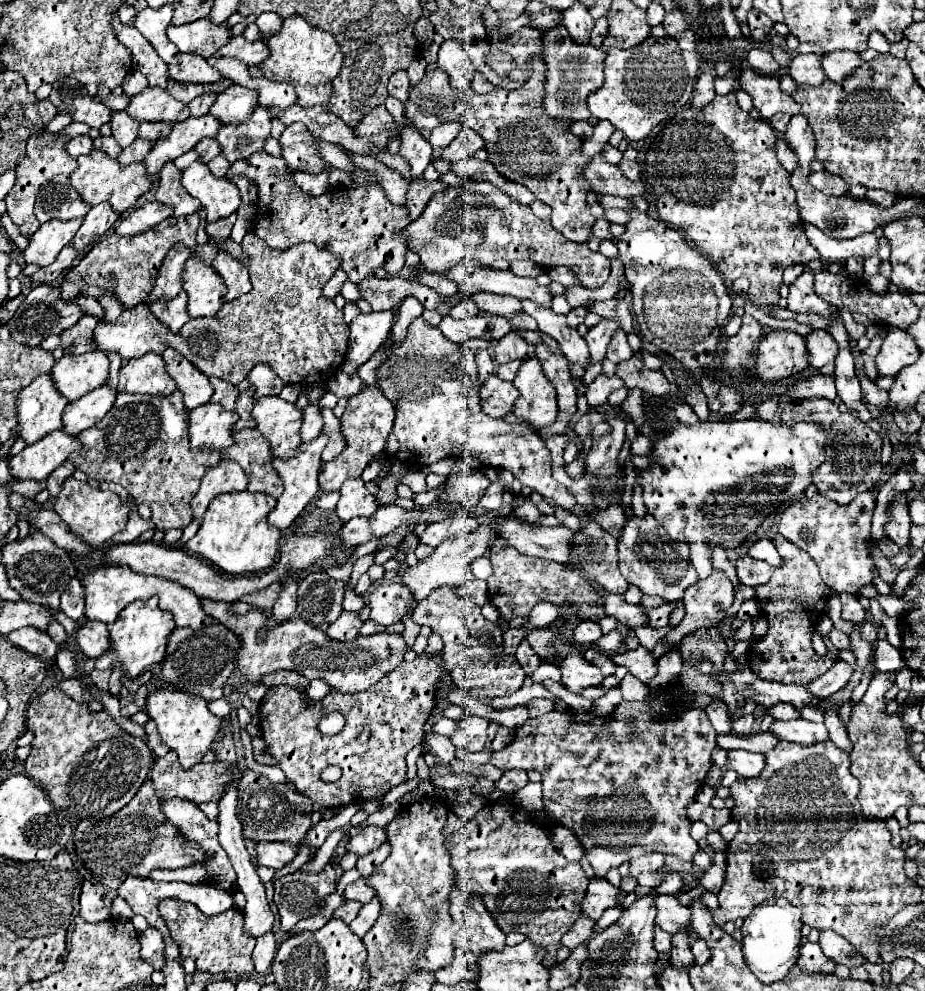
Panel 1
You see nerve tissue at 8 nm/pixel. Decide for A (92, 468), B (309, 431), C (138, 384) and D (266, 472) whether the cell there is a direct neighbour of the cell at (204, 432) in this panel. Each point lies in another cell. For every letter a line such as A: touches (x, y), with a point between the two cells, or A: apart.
A: touches (189, 438)
B: apart
C: apart
D: touches (233, 441)

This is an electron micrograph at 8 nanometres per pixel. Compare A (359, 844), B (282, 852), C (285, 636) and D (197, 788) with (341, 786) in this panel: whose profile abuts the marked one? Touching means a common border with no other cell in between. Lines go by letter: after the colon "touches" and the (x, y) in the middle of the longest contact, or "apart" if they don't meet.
A: apart
B: apart
C: touches (367, 687)
D: apart

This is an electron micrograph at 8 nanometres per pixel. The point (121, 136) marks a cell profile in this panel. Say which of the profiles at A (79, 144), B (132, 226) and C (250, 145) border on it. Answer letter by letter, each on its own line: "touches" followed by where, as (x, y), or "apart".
A: apart
B: apart
C: apart

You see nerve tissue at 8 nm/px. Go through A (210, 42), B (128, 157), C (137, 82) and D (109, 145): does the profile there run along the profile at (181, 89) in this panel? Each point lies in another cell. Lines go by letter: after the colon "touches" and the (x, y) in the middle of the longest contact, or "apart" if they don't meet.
A: apart
B: apart
C: apart
D: apart

